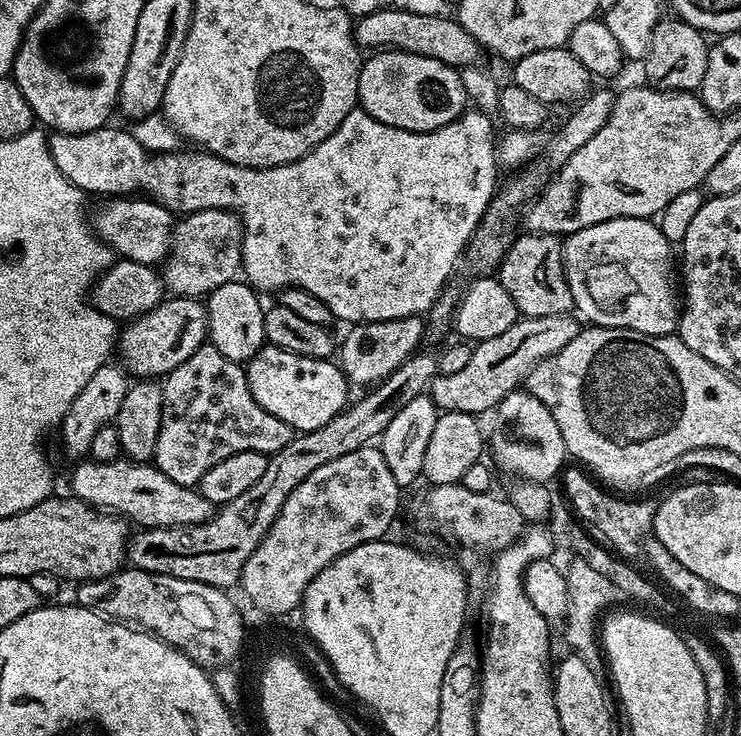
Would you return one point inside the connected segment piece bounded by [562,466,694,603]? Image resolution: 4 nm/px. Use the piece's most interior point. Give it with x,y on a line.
627,527

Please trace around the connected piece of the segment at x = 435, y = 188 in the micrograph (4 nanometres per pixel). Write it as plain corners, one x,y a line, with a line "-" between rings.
357,106
350,110
350,114
346,114
346,118
342,118
342,122
338,126
338,130
334,130
334,134
330,134
322,142
318,142
318,146
314,146
302,158
298,158
289,164
282,166
274,166
273,168
247,168
246,166
238,166
226,162
222,158
213,156
212,153
203,150
191,150
192,152
180,152
181,150
173,150
170,152
150,152
147,148
142,147
136,141
135,135
131,131
123,132
120,128
112,128
113,126
105,126
98,130
90,130
82,134
70,134
69,132
52,132
48,136
48,149
54,158
54,166
58,166
58,170
62,170
64,177
69,180
74,186
78,186
85,194
92,194
97,192
100,198
128,198
133,194
143,194
145,197
151,198
156,203
161,204
163,208
168,209
173,214
187,214
190,212
197,212
198,210
206,210
207,208
227,208
236,213
240,218
241,224
244,225
244,241
242,242
242,262
240,263
242,269
242,276
247,283
251,284
256,289
257,293
265,294
264,292
273,292
279,294
286,288
301,288
306,290
306,294
314,294
314,298
318,298
321,302
326,302
326,306
330,306
333,317
337,321
345,320
345,325
351,326
354,324
365,324
366,322
390,322
396,318
410,318
411,316
424,316
432,311
432,307
436,305
436,300
442,295
443,292
449,287
448,279
452,276
452,271
456,268
456,263
460,260
460,255
465,255
466,249
472,239
472,235
476,233
476,227
479,226
481,218
484,216
485,210
488,208
488,203
492,201
492,197
498,191
498,180
496,184
496,172
498,173
498,165
496,163
496,146
498,143
498,132
495,132
494,121
486,118
486,114
477,112
475,110
466,110
454,122
450,122
446,126
442,126
433,132
411,132
410,130
402,130
394,126
386,126
382,122
375,120
369,112
365,112
363,108

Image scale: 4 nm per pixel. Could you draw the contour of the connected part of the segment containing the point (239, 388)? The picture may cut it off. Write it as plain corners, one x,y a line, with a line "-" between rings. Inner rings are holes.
210,342
194,350
182,366
163,377
162,383
162,422
154,463
166,478
174,478
182,486
196,488
206,470
218,466
230,454
271,454
282,450
293,438
290,425
254,402
247,371
218,354

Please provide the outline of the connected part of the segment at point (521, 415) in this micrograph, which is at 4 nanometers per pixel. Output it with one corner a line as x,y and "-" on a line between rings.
527,390
506,394
495,409
496,429
490,432
490,456
496,459
495,467
504,472
517,472
517,477
547,485
561,475
565,467
566,453
562,442
562,430
554,422
554,414
538,402

